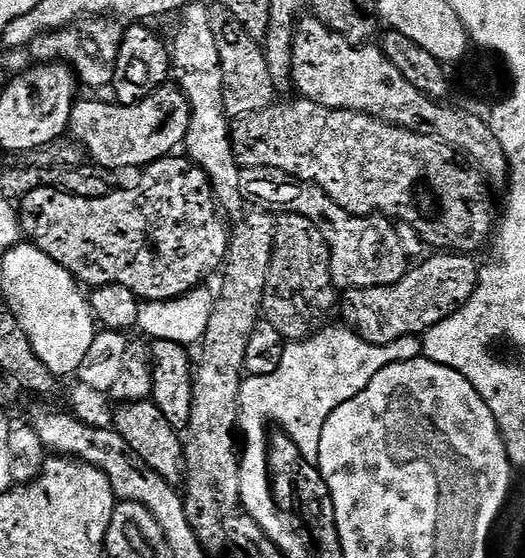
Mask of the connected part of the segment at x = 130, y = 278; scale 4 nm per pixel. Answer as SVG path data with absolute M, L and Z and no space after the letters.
M172 154L163 157L162 160L148 164L142 176L143 188L123 188L120 192L111 190L108 191L106 196L101 198L81 198L68 192L59 192L56 188L33 190L33 194L29 194L21 202L21 223L24 237L34 244L36 248L40 248L42 252L49 254L49 258L53 258L53 262L65 266L65 270L69 270L71 275L79 281L80 285L86 286L88 289L103 288L107 284L120 284L123 287L128 287L143 302L176 300L179 297L184 297L187 292L193 292L200 287L204 283L203 279L206 276L211 276L214 272L216 275L222 269L229 251L228 221L225 219L224 213L215 199L215 192L211 188L211 183L205 174L205 170L198 168L186 155Z

